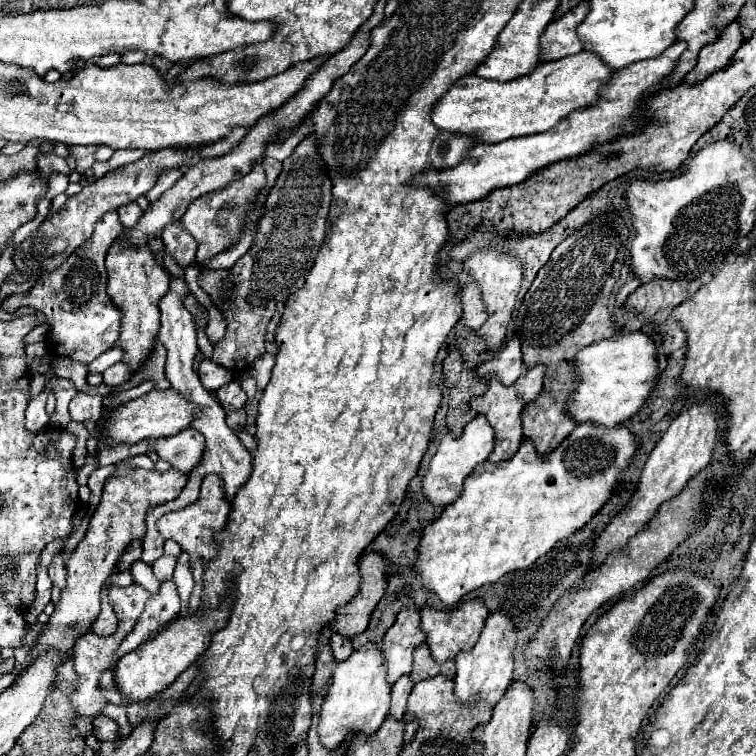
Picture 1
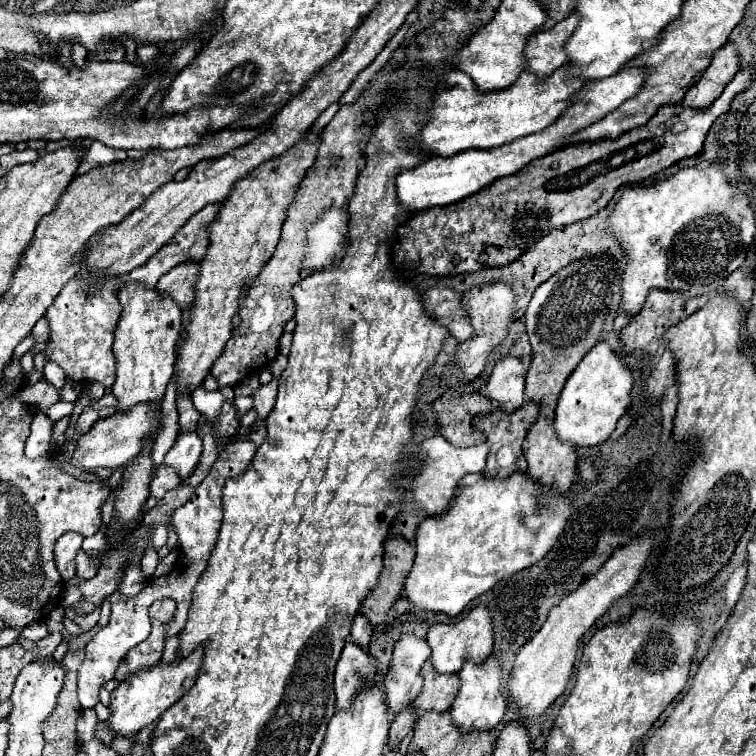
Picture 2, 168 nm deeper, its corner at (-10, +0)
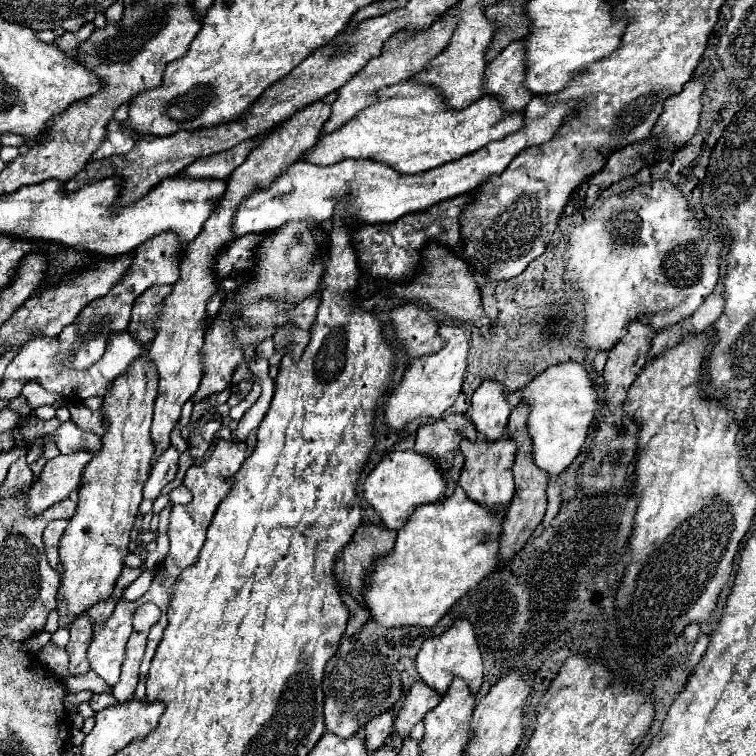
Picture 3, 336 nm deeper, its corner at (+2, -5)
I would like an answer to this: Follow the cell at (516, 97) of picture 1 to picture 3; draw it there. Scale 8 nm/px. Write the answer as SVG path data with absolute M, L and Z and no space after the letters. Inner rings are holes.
M402 80L394 86L386 86L378 90L378 102L360 114L352 118L346 126L336 130L332 136L324 136L314 148L304 152L304 160L320 166L336 164L338 160L344 158L366 158L366 160L376 160L392 166L394 170L400 170L402 174L418 174L424 170L432 170L436 166L442 166L446 162L458 160L466 154L472 154L486 146L488 142L502 140L514 132L518 132L524 126L524 112L506 112L502 110L502 102L498 96L484 96L476 104L470 104L464 110L450 110L446 108L444 96L430 84L422 84L416 80Z

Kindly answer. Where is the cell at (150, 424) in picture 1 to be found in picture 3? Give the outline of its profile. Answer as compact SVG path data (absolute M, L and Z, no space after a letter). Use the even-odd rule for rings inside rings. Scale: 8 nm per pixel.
M76 450L72 454L60 454L54 460L48 460L28 494L28 510L32 510L32 514L40 514L48 506L68 498L72 490L78 490L82 470L92 456L94 454L88 450Z

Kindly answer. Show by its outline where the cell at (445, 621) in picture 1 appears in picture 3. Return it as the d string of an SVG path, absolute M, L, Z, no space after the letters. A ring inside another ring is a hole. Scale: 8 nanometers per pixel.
M458 618L450 630L446 630L440 636L424 640L418 656L416 656L416 670L420 678L434 688L438 694L444 694L448 686L452 684L454 676L460 676L466 680L470 690L476 694L482 686L482 654L476 642L476 634L472 624L466 618Z

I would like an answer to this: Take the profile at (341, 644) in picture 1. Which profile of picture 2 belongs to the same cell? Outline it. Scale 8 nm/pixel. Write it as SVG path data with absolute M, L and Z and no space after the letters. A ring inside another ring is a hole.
M358 613L356 617L354 617L354 623L352 623L352 641L354 643L358 643L360 647L368 647L368 643L370 643L370 637L372 637L372 625L370 625L370 621L362 615L362 613Z

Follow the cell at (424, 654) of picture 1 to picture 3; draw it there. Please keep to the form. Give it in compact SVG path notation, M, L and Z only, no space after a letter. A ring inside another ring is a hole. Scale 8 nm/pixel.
M418 680L416 684L412 684L412 688L408 690L402 708L396 714L394 720L394 730L404 738L410 734L410 730L426 716L428 710L432 710L438 702L440 702L440 694L436 690L432 690L430 686L426 686L422 680Z

